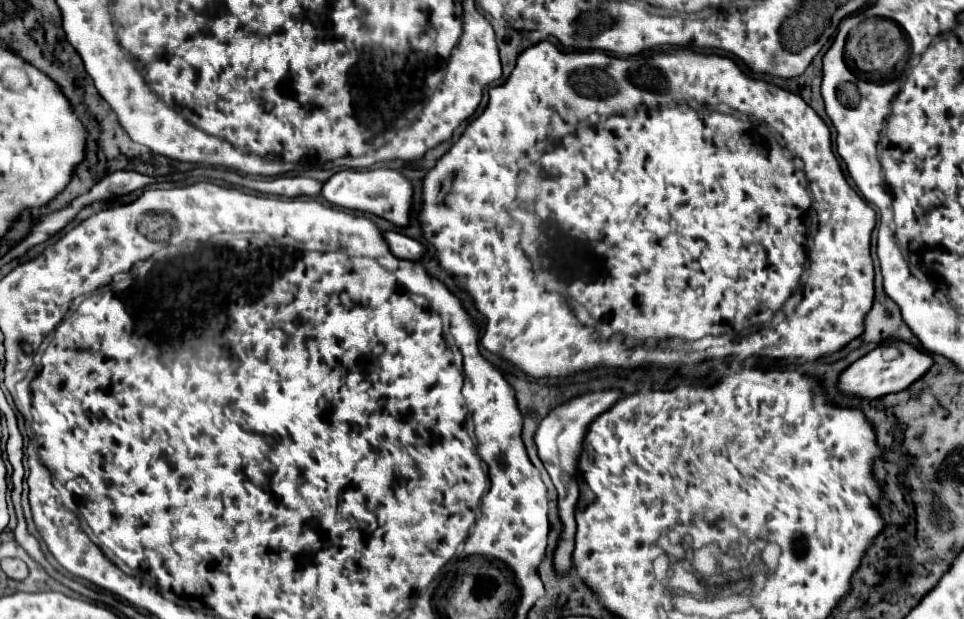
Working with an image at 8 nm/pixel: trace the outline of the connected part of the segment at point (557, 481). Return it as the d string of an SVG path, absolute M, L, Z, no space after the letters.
M601 390L601 392L591 392L585 396L579 396L563 406L557 406L555 410L551 410L549 416L539 424L539 430L535 434L539 458L559 492L559 516L563 522L563 534L561 534L561 540L559 540L559 546L557 546L555 558L553 558L555 568L559 572L565 572L571 566L571 552L573 552L573 538L575 538L575 504L577 504L577 496L579 496L577 458L581 454L581 442L587 434L587 426L591 426L591 422L597 416L601 416L605 410L609 410L619 398L621 398L619 390Z

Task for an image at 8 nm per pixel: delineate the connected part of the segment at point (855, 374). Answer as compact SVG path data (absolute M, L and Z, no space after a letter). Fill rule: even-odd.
M893 342L893 344L885 344L885 346L877 346L875 350L871 350L869 354L865 354L863 358L859 358L857 362L853 362L849 368L845 368L845 372L839 374L837 380L837 388L841 394L845 396L859 396L859 398L881 398L885 394L893 394L893 392L901 392L905 390L909 384L913 384L917 378L921 378L929 366L933 364L933 360L919 352L917 348L913 348L911 344L905 342ZM885 350L899 350L899 354L891 360L885 358Z

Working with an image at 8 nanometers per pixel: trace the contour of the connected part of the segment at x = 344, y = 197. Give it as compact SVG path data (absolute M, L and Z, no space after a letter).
M375 168L375 170L339 170L333 174L321 188L321 196L339 208L369 212L379 218L393 222L395 226L409 224L409 210L411 210L411 182L401 176L397 170L389 168Z

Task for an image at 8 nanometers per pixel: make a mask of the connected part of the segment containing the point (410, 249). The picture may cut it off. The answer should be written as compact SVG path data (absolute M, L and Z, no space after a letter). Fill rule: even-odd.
M383 232L383 238L391 250L393 256L397 258L407 258L407 260L419 260L421 254L425 252L423 244L405 236L405 234L399 234L399 232Z

